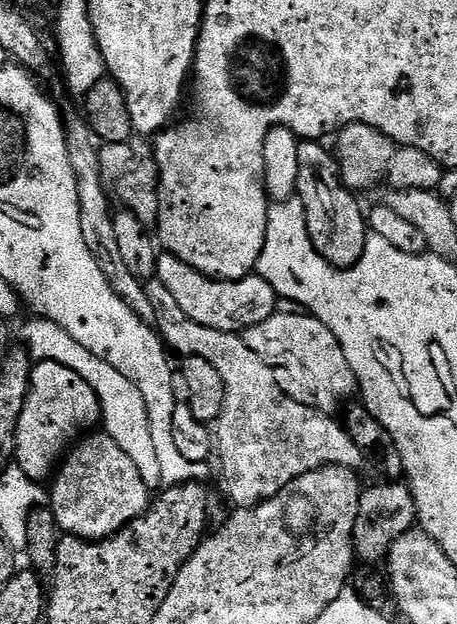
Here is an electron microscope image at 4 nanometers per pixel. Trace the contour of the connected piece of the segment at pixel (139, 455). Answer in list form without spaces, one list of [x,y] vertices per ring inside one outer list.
[[[37,316],[31,317],[31,319],[31,322],[23,324],[22,338],[20,338],[21,345],[30,351],[31,358],[38,362],[64,364],[68,368],[72,368],[72,372],[76,372],[76,376],[88,380],[88,384],[96,392],[102,405],[101,425],[104,427],[105,433],[109,434],[112,440],[116,440],[116,444],[120,444],[120,448],[124,448],[128,460],[132,460],[132,464],[136,464],[137,470],[140,471],[140,480],[144,480],[146,486],[161,487],[160,464],[156,461],[156,451],[152,445],[152,432],[148,429],[148,407],[144,405],[144,396],[140,396],[140,388],[136,388],[136,384],[132,384],[132,380],[128,380],[128,376],[120,376],[120,372],[116,372],[116,368],[112,368],[112,364],[100,360],[100,356],[92,356],[92,352],[88,352],[88,348],[76,344],[76,340],[72,340],[72,336],[68,336],[68,332],[64,332],[64,328],[60,328],[60,324]]]

